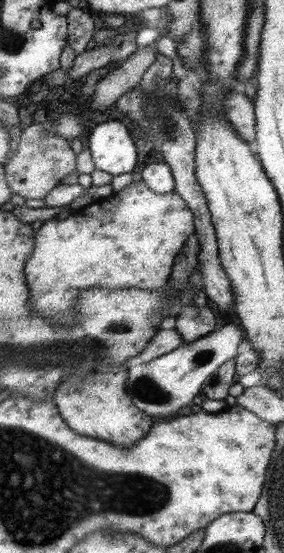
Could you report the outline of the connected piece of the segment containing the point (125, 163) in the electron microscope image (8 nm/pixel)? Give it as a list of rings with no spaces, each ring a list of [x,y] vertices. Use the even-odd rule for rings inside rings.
[[[110,120],[94,127],[88,148],[95,168],[113,176],[133,172],[138,164],[136,144],[120,121]]]

